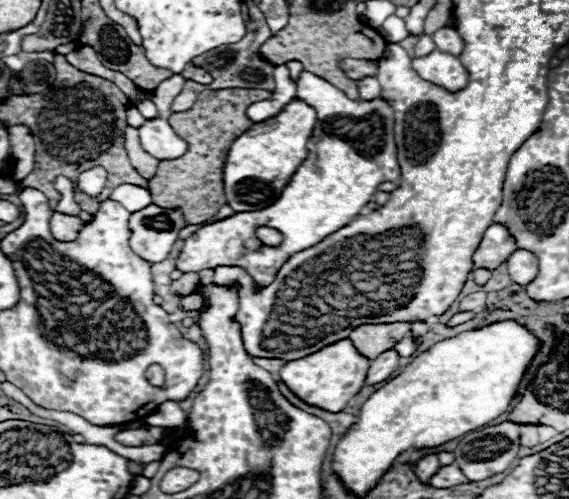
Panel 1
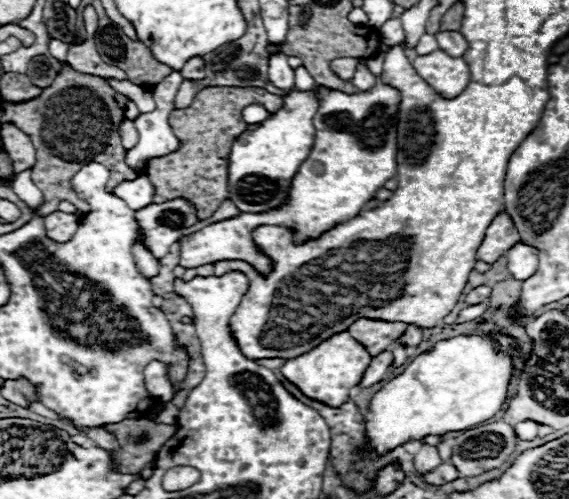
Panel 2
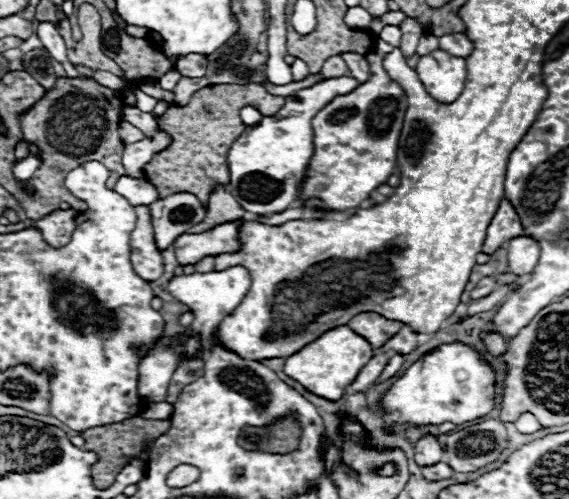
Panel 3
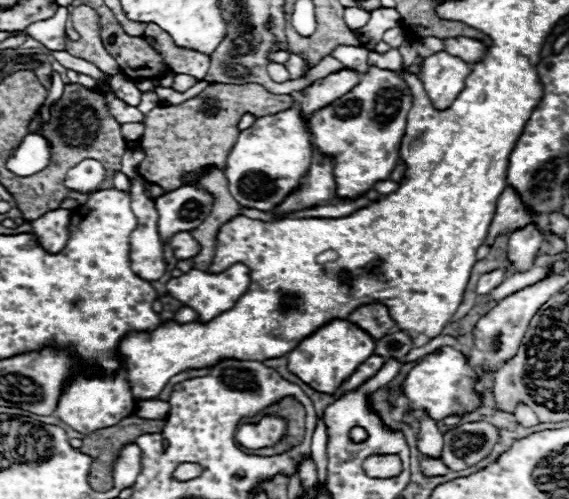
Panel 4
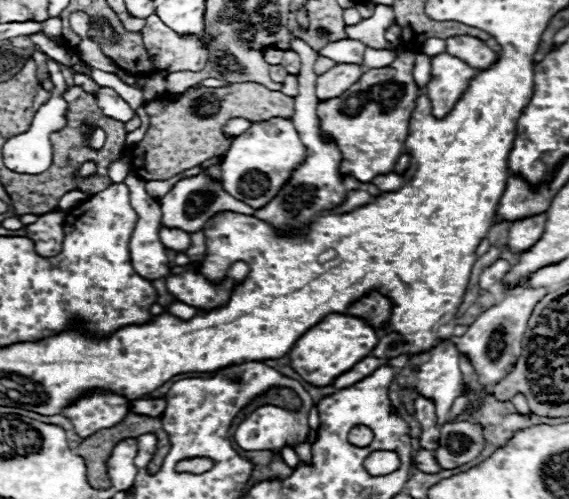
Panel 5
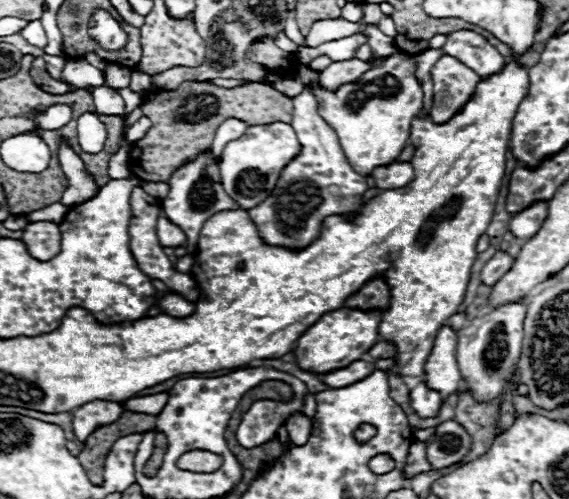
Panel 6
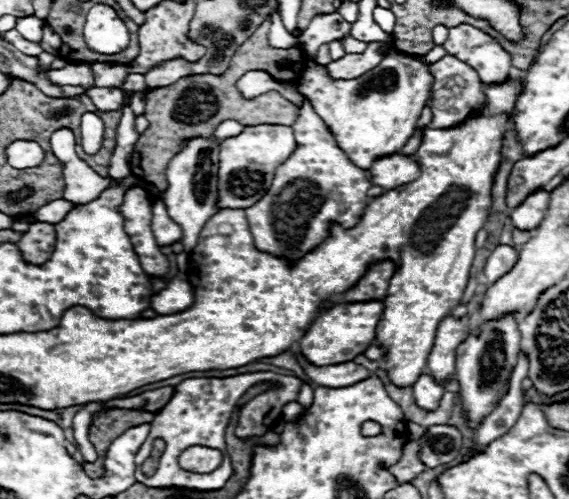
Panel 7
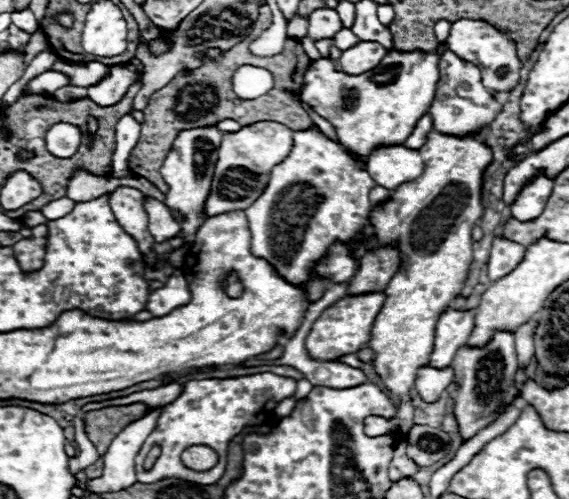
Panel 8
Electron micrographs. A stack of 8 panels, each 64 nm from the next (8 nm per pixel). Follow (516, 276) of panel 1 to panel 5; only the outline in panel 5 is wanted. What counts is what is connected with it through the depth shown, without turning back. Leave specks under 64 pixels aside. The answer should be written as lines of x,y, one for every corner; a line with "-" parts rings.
536,214
536,216
524,218
524,220
512,222
512,226
510,226
510,240
508,240
510,248
514,252
528,250
542,236
544,222
546,222
544,214

